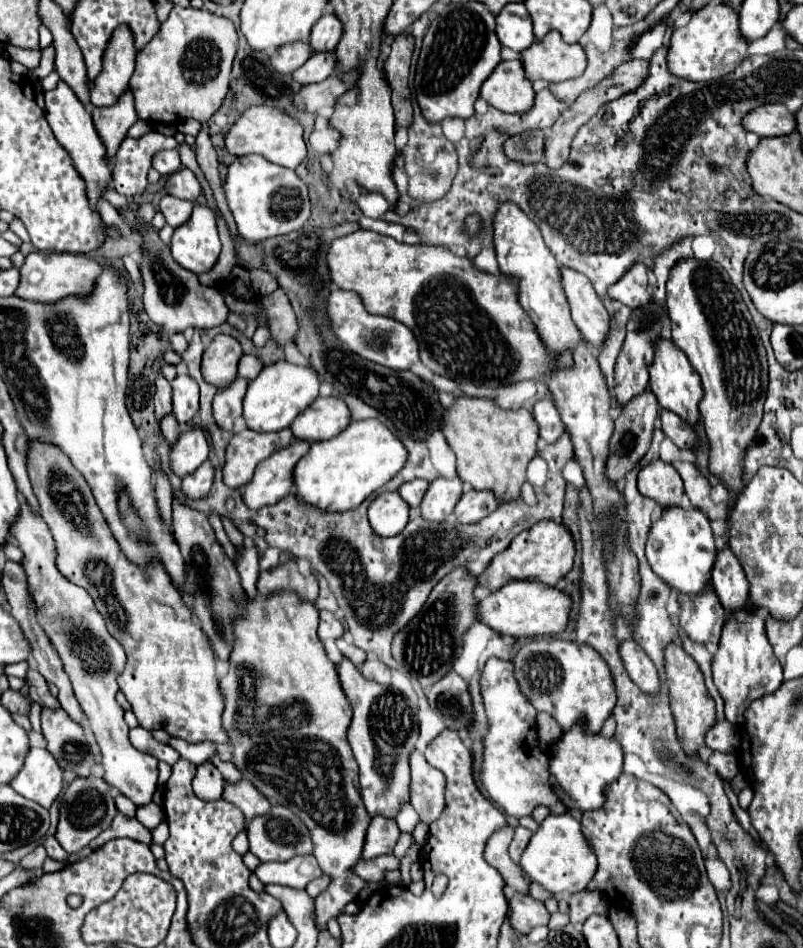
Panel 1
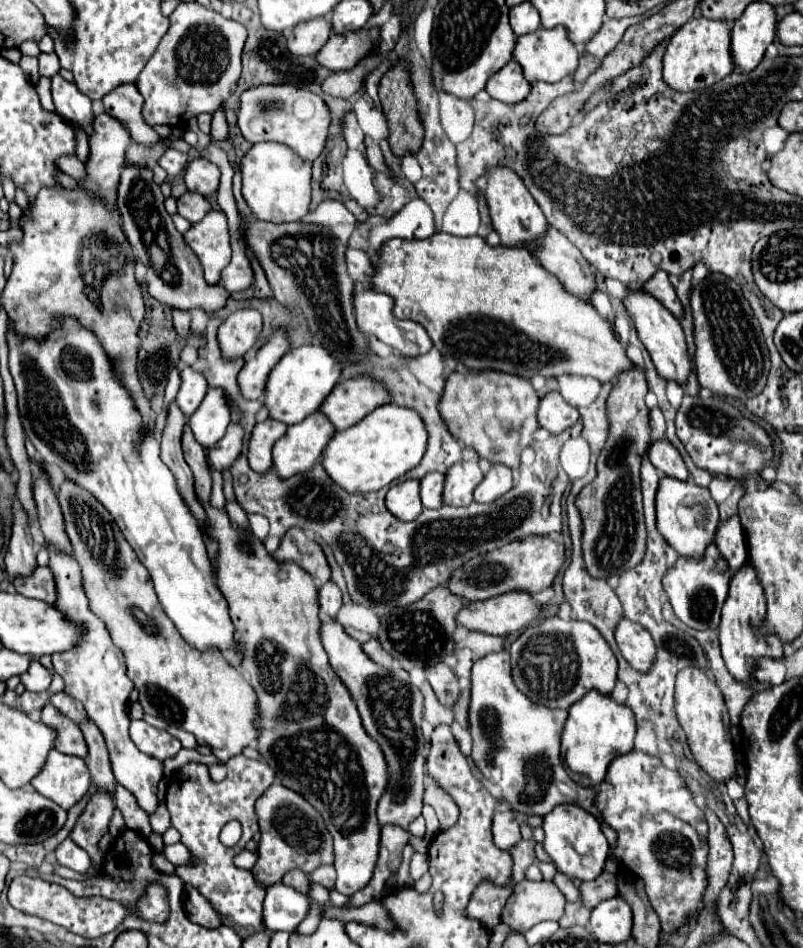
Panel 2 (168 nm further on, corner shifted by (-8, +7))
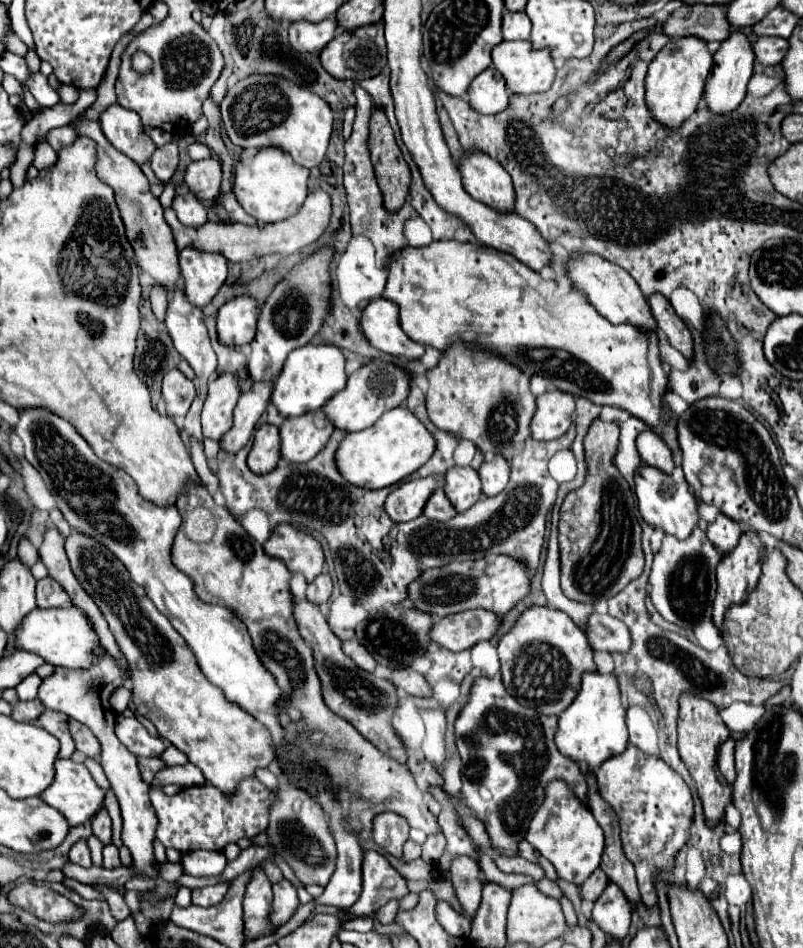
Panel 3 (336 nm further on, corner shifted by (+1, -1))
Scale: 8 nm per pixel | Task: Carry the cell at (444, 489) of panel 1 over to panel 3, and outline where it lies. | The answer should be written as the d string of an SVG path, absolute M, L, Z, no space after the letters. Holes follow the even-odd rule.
M455 466L445 474L445 496L455 506L457 512L473 506L481 494L481 482L473 468Z

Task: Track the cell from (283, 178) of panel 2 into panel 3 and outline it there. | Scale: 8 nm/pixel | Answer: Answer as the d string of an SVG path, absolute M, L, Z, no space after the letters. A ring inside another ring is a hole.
M279 148L243 150L235 168L233 194L237 196L237 202L247 214L251 214L263 224L275 224L299 212L307 198L307 178L309 170L293 162L293 158Z

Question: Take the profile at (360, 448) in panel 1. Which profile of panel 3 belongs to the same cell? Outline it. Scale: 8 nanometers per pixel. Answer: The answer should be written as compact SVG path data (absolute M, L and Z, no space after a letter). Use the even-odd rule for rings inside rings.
M403 406L385 412L373 426L349 432L335 452L335 466L345 482L355 488L379 490L401 482L421 468L433 454L435 440L425 426Z

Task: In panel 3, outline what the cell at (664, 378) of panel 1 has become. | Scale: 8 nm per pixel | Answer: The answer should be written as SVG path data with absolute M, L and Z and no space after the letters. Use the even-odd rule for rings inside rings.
M573 256L573 260L567 264L569 278L573 280L575 288L585 292L589 302L601 312L609 322L613 324L635 324L639 330L655 332L655 318L651 314L651 308L647 304L647 298L641 294L637 282L625 272L623 268L611 264L609 260L603 260L599 256Z

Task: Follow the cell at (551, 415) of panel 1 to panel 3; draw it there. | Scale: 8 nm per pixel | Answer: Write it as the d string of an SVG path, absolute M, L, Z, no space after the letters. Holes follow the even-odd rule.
M549 390L537 396L537 410L531 420L531 436L535 440L553 440L567 432L573 422L575 398L571 394Z

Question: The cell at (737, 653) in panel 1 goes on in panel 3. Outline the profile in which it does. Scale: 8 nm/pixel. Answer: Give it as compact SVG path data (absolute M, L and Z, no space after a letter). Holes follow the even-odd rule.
M743 532L737 548L729 552L729 556L723 556L721 564L717 566L717 598L713 602L713 624L719 630L719 634L723 634L721 626L723 626L725 612L735 604L745 602L757 586L757 580L761 576L761 570L759 570L761 568L761 548L763 544L757 532Z

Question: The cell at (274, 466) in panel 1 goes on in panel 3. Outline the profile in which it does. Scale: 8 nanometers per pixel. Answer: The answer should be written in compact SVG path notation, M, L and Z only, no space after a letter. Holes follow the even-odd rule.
M307 412L305 416L297 416L297 420L285 420L279 430L281 458L301 464L323 450L335 428L323 412Z

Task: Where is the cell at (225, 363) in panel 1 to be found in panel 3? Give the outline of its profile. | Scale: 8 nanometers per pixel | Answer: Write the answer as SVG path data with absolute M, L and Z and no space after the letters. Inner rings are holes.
M237 296L221 306L217 314L217 338L223 346L245 346L257 332L257 302L249 296Z

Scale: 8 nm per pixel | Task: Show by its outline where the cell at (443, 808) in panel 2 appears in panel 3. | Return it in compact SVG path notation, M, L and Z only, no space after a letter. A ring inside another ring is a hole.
M441 830L439 832L433 832L423 842L423 854L421 854L421 858L427 864L435 864L439 860L439 856L441 856L443 848L445 848L445 836L443 836L443 832Z

